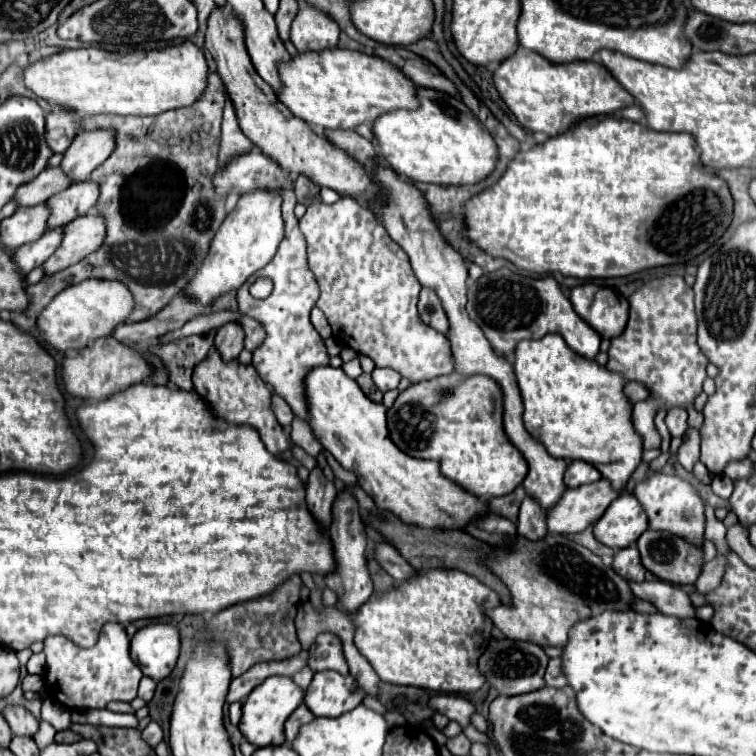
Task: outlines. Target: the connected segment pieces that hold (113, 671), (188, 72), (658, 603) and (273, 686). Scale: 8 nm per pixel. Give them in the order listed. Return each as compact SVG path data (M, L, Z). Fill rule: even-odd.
M106 623L98 643L90 649L78 647L68 637L52 635L44 639L46 655L46 691L48 695L70 709L104 709L110 701L132 701L142 679L140 667L130 659L130 637L120 623Z
M182 43L176 47L166 47L160 51L142 53L136 59L130 59L122 53L108 53L99 45L80 47L80 49L64 49L46 59L38 59L30 63L22 73L22 83L36 97L48 101L52 107L60 111L72 111L80 117L94 117L102 113L110 115L160 115L170 109L192 105L206 87L208 65L204 53L194 43Z
M660 579L642 581L642 583L628 581L628 585L636 597L650 601L660 613L672 617L694 617L694 607L690 603L688 593L682 587L676 587Z
M268 677L260 683L242 705L242 719L238 729L254 747L266 745L282 745L284 743L284 723L298 709L300 701L304 701L304 691L290 677Z

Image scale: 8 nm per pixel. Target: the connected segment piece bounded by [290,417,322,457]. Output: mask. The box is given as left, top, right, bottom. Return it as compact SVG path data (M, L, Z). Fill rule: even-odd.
M294 417L294 421L292 421L290 439L294 441L294 445L302 447L312 457L318 457L318 449L322 449L322 445L316 441L316 437L310 431L310 425L306 421L302 421L300 417Z

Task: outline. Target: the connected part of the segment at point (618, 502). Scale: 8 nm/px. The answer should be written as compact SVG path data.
M622 493L594 525L594 535L600 543L612 549L624 549L648 529L648 517L640 501L632 493Z

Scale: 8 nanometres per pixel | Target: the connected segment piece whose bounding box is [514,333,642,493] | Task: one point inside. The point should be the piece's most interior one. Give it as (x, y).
(575, 408)

